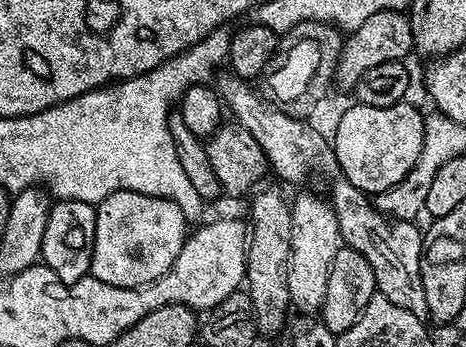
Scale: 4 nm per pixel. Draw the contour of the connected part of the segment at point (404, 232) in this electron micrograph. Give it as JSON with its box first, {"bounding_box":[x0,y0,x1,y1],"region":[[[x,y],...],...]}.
{"bounding_box":[218,73,428,318],"region":[[[225,73],[219,76],[218,94],[220,102],[226,108],[233,120],[241,123],[246,129],[250,129],[250,133],[254,137],[254,141],[258,141],[258,145],[262,145],[262,153],[266,153],[268,158],[268,166],[271,174],[277,175],[280,179],[285,179],[288,183],[300,183],[307,175],[334,175],[335,180],[332,183],[332,189],[328,192],[329,200],[338,217],[339,233],[341,242],[358,253],[362,253],[366,257],[366,261],[370,263],[371,269],[374,270],[375,283],[377,292],[382,294],[388,301],[393,301],[394,305],[398,305],[401,312],[409,314],[413,318],[425,318],[428,314],[426,309],[426,293],[423,292],[422,281],[420,275],[421,267],[421,245],[423,243],[423,232],[421,228],[413,221],[406,219],[393,219],[392,216],[381,214],[379,210],[370,202],[369,196],[364,191],[358,189],[357,186],[350,184],[346,179],[338,175],[340,166],[337,164],[337,155],[332,151],[331,142],[316,127],[311,127],[311,122],[295,119],[283,112],[274,102],[271,102],[259,90],[255,91],[253,84],[247,79],[240,79],[237,75]]]}

